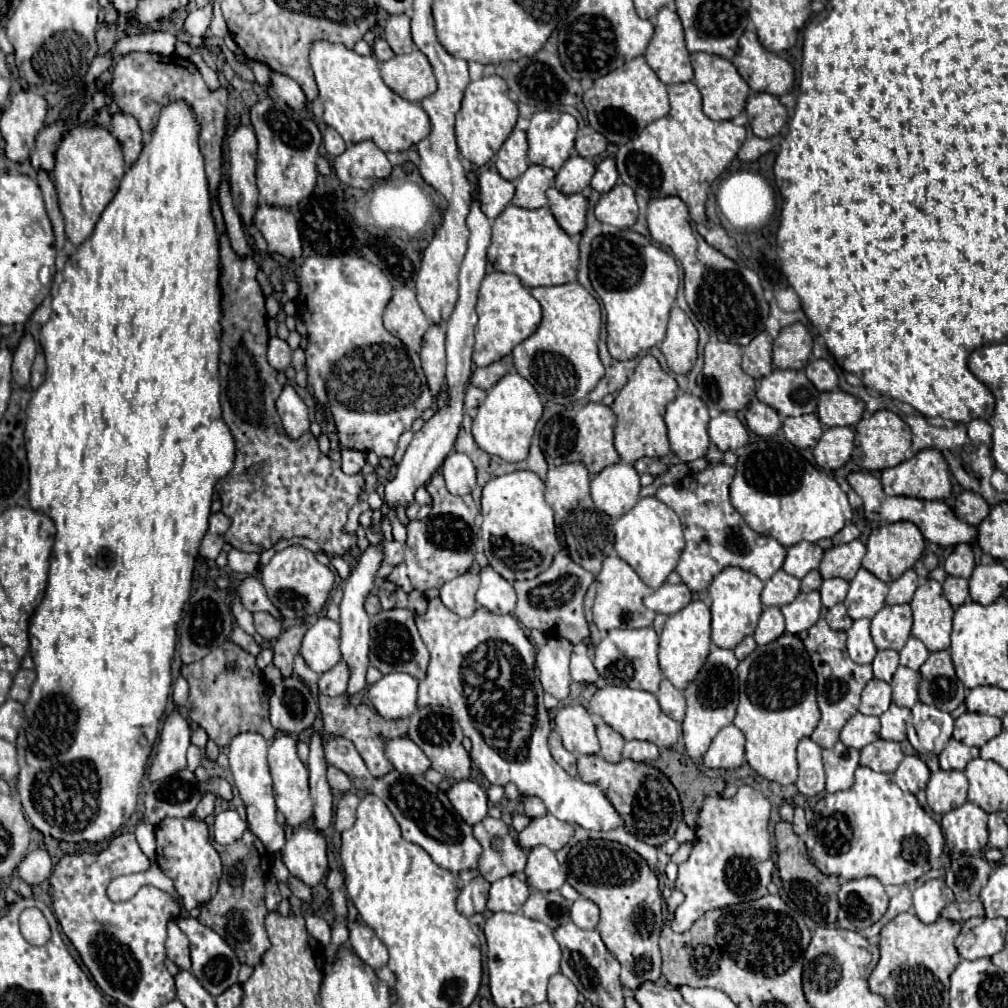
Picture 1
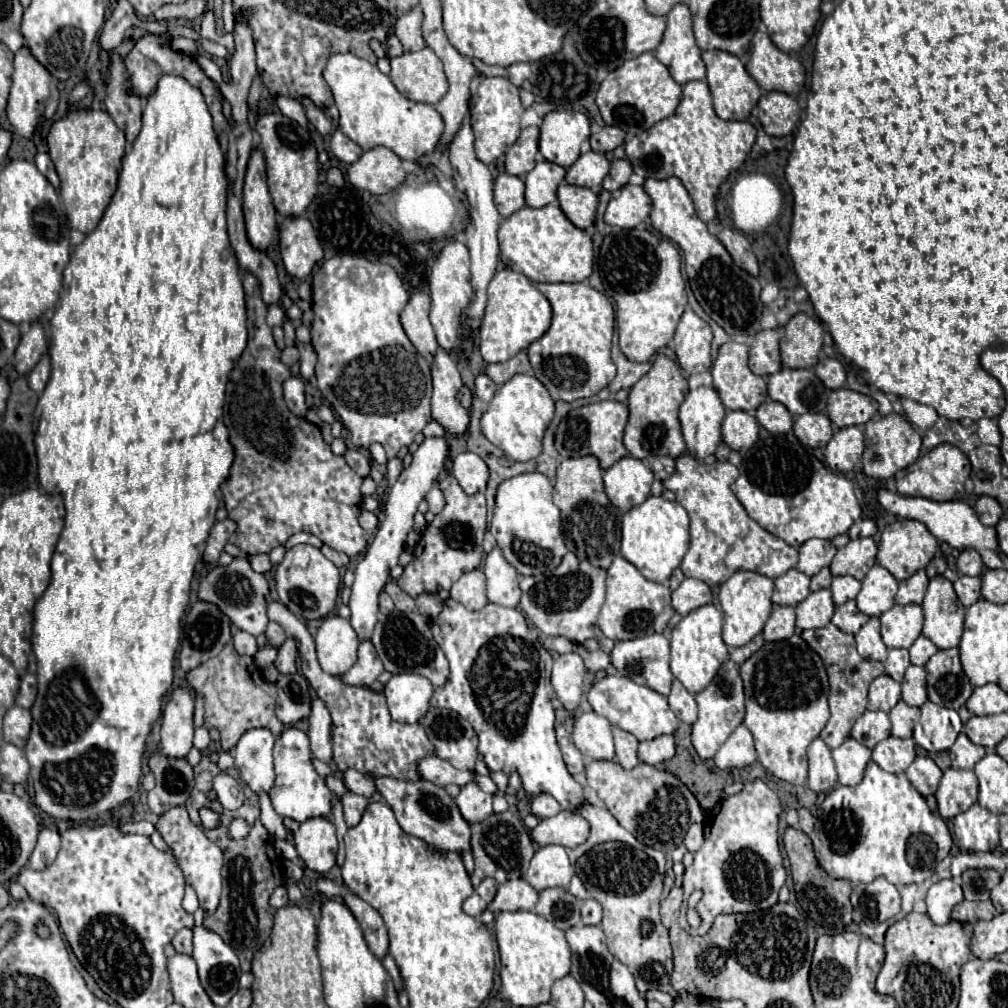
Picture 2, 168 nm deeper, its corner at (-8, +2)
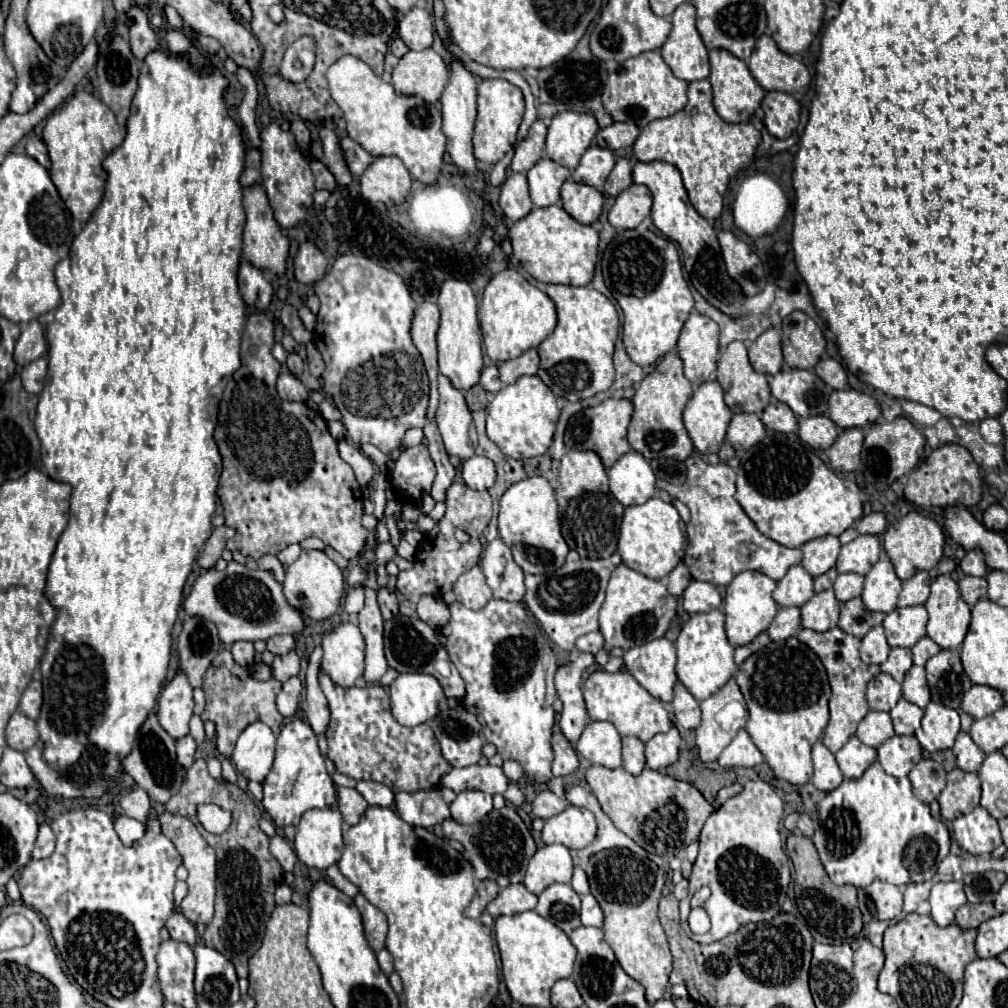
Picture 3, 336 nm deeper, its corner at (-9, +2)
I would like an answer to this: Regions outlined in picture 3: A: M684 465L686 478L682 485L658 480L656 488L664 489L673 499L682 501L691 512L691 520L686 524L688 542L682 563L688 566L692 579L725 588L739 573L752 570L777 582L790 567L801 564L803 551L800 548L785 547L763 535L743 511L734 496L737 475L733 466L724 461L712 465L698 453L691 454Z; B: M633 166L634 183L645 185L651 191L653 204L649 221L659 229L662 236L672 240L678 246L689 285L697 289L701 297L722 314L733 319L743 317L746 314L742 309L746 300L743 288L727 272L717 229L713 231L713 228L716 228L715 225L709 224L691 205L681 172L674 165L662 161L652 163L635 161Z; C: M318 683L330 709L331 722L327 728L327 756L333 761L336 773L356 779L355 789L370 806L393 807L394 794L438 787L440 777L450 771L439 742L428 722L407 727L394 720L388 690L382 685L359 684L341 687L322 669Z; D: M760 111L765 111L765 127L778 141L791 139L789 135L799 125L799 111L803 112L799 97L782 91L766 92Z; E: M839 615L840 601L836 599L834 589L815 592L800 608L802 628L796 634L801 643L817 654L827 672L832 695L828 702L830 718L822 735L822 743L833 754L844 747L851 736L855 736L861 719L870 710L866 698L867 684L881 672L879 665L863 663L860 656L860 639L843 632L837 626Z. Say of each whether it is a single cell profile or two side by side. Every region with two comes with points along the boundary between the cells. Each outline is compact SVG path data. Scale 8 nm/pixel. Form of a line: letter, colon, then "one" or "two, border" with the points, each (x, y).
A: one
B: one
C: two, border (357, 780), (367, 779), (382, 782), (394, 793)
D: one
E: two, border (836, 626), (821, 631), (802, 628)

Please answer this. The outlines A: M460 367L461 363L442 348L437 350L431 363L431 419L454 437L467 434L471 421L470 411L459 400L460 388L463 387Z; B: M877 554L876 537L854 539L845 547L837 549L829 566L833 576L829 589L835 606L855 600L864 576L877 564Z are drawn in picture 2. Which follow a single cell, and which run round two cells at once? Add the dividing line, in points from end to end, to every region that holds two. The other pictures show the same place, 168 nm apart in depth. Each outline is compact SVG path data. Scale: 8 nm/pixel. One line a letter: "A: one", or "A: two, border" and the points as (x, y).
A: one
B: two, border (833, 576), (849, 574), (860, 581)

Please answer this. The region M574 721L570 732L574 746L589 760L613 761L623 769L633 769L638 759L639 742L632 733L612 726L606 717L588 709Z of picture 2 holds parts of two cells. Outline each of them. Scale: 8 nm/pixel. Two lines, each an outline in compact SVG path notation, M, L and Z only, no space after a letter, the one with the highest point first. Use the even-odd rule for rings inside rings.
M588 709L588 713L580 715L574 721L574 729L570 732L574 746L589 760L615 760L615 744L613 741L612 724L606 717Z
M619 727L612 728L613 741L615 744L615 763L620 764L623 769L633 769L641 763L638 759L639 742L632 733L628 733Z

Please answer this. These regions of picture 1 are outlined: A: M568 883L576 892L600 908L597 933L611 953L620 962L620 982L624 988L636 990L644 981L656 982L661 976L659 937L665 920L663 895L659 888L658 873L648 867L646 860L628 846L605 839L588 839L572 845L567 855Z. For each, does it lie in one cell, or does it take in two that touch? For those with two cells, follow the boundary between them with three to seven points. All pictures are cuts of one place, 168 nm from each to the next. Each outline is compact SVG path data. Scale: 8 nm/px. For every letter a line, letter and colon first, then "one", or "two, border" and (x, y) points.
A: one

